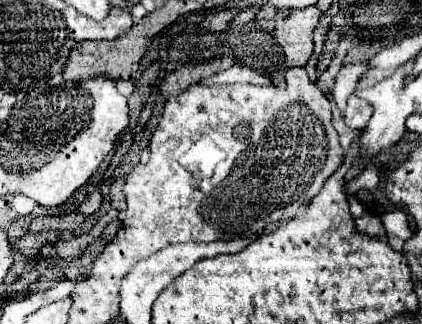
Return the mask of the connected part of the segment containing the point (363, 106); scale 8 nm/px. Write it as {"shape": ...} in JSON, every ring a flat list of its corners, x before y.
{"shape":[[351,95,347,99,345,125,351,127,351,129,363,129,367,125,369,117,371,117,371,111,373,111,373,107,365,99,361,99,357,95]]}

